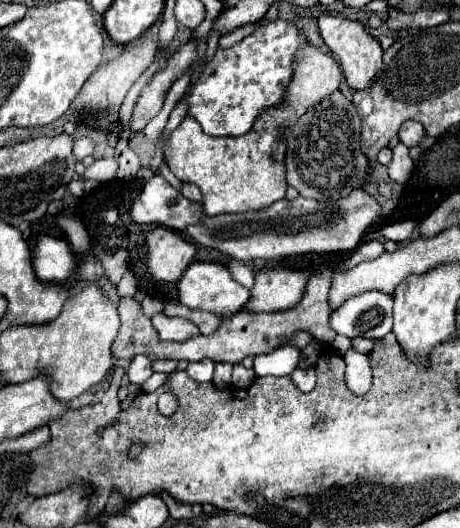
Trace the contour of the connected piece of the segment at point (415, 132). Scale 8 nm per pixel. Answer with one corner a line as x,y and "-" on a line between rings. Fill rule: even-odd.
406,121
406,123
402,123
400,133
398,133
400,141
402,141
406,147
414,147
414,145
418,145
418,143
422,141
424,135
426,135
426,133
424,133
422,123
414,123
414,121

